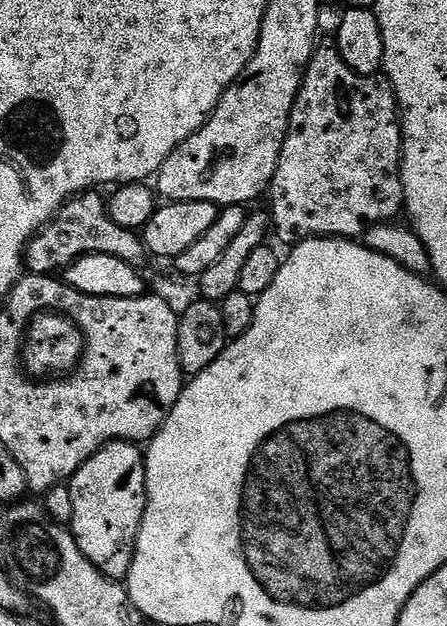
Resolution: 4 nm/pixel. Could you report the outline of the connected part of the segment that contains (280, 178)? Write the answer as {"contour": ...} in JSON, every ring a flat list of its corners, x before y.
{"contour":[[334,46,317,47,300,82,300,93,292,107,288,133,280,161,270,185,274,236,287,246,321,236,360,238,375,224,386,224,405,211,400,157,404,134,396,102,396,91,383,75,359,76,340,57]]}

